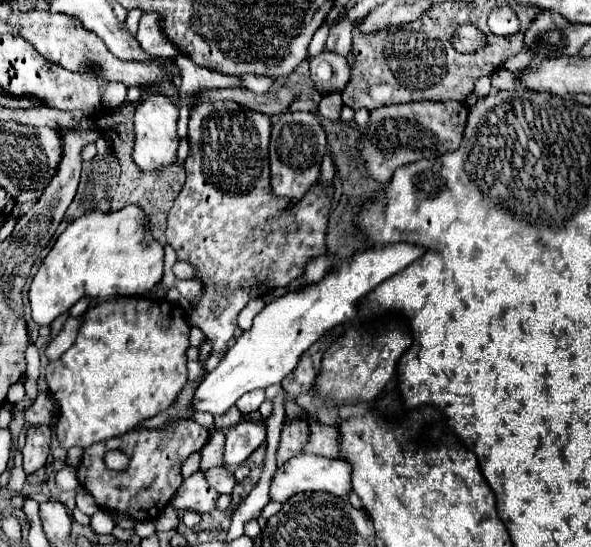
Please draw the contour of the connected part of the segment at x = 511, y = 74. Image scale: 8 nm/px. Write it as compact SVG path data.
M498 69L492 75L492 87L494 87L494 91L498 91L498 89L516 89L518 81L520 81L520 73L518 71Z

